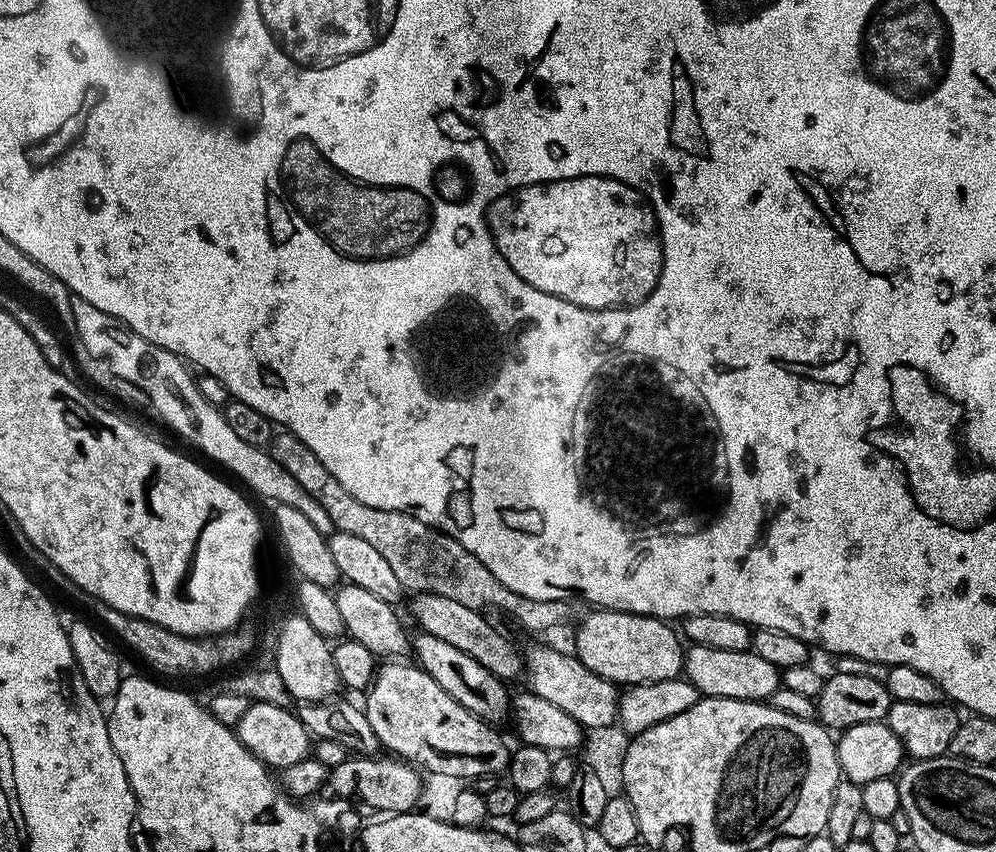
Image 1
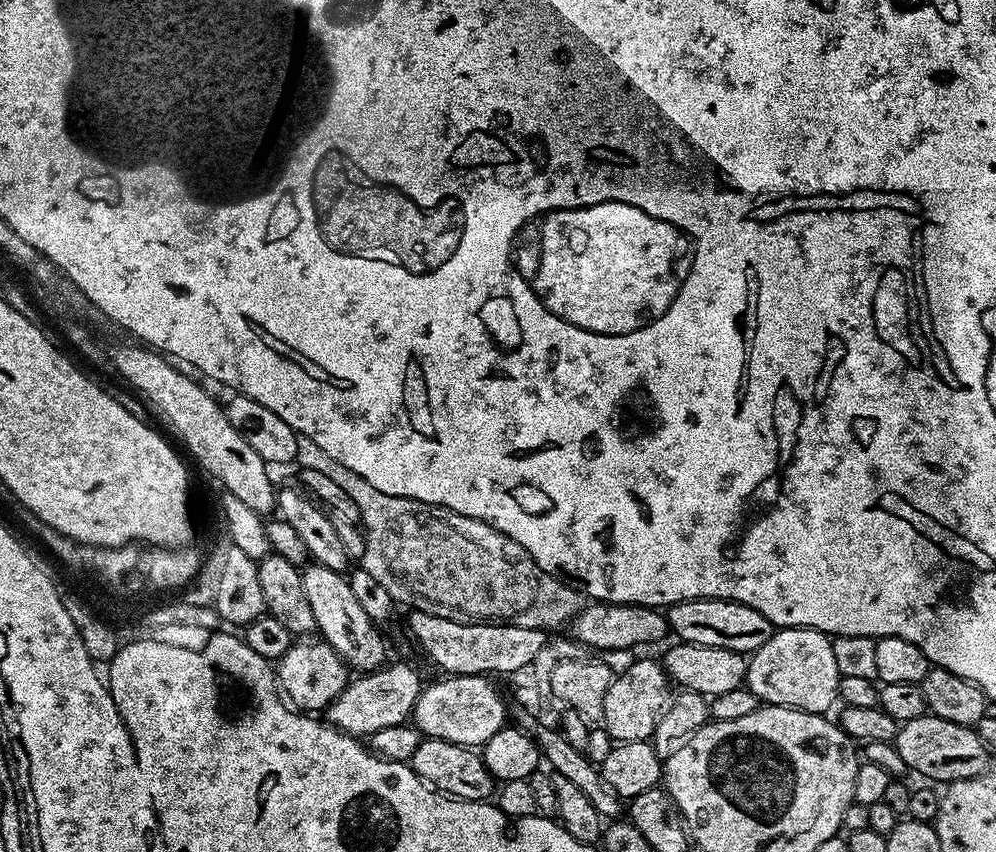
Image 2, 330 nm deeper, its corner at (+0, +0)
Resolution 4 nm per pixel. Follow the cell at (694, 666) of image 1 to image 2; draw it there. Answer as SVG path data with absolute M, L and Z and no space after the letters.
M782 628L773 631L766 646L748 656L746 687L765 705L824 714L832 703L837 703L840 677L832 640L825 633L816 628Z

